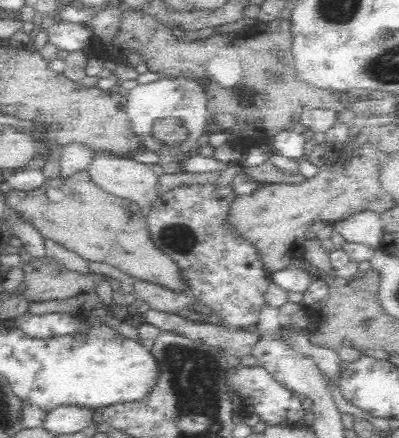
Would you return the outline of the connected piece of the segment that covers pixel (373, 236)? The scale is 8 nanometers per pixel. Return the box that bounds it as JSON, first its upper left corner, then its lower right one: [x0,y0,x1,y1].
[332,211,382,247]

